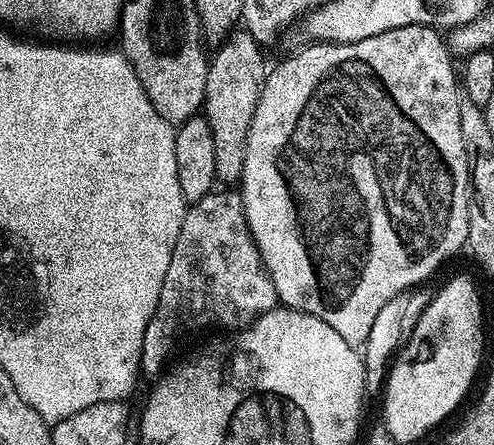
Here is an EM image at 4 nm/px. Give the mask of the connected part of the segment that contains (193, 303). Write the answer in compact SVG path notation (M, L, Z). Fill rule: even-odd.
M233 188L214 189L213 193L192 203L185 211L183 228L179 228L179 240L175 240L175 248L171 252L171 268L167 268L167 276L163 276L159 304L147 324L147 332L143 332L141 374L157 376L166 369L170 361L168 358L177 346L177 334L185 334L188 330L205 330L208 326L226 326L229 332L236 332L277 305L275 284L265 270L259 248L249 231L240 193Z

